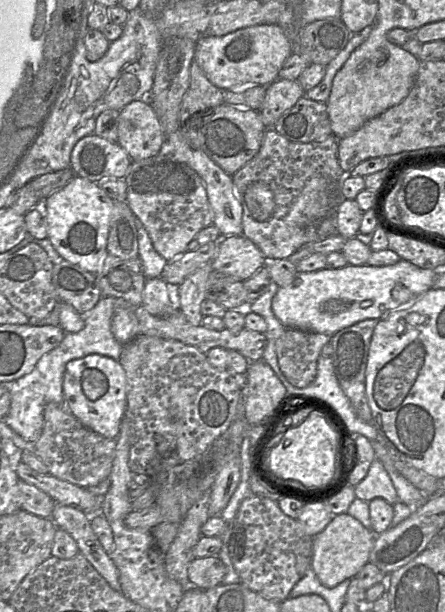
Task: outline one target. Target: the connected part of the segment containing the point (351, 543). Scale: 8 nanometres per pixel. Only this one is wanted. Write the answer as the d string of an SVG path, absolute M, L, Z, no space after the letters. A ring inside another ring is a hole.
M347 513L335 515L326 528L313 537L311 568L320 582L327 588L334 588L346 579L357 575L369 562L369 554L375 543L375 534L356 518Z

